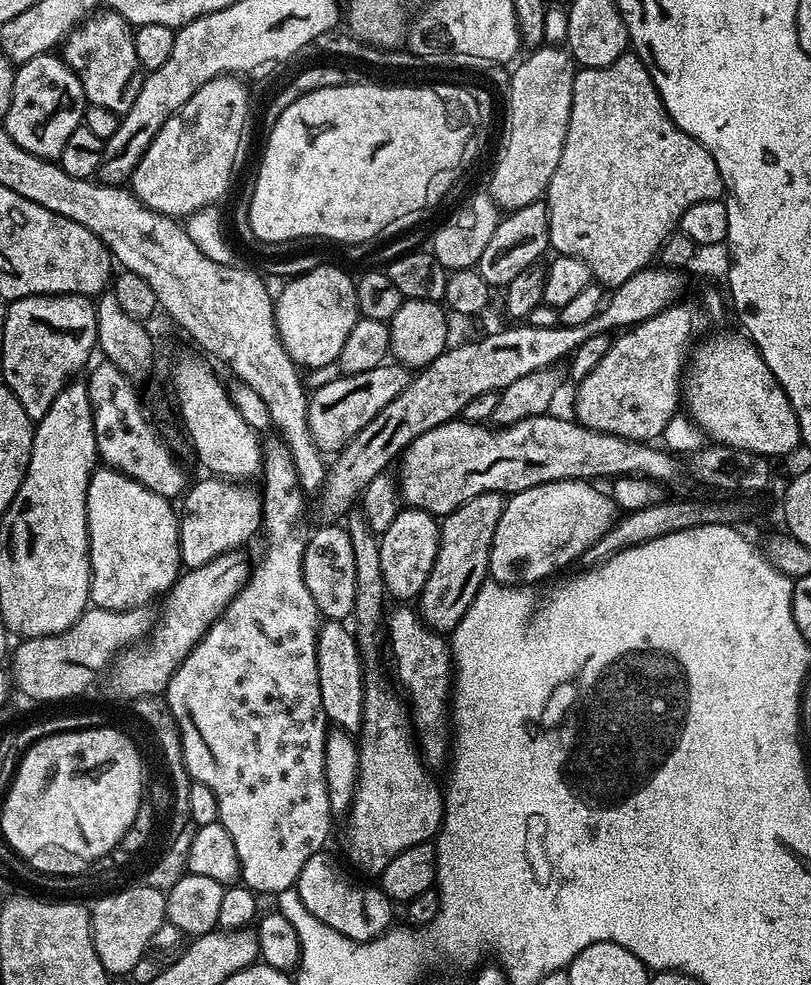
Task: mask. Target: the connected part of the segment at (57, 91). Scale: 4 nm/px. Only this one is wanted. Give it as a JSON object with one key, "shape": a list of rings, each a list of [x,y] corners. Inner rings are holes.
{"shape":[[[54,55],[30,58],[15,69],[10,110],[2,118],[2,126],[13,142],[22,150],[50,161],[60,157],[66,138],[81,127],[86,107],[82,82],[59,55]]]}

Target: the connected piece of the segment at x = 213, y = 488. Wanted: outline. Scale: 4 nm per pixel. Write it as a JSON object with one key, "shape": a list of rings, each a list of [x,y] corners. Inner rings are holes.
{"shape":[[[206,478],[187,489],[180,522],[180,563],[185,569],[217,560],[225,552],[248,544],[260,529],[261,493],[256,488],[240,488],[220,478]]]}

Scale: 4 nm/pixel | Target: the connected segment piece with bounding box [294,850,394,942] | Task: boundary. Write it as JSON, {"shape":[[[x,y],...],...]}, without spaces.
{"shape":[[[326,850],[310,856],[294,885],[303,905],[310,914],[314,914],[324,925],[338,930],[344,937],[358,942],[373,940],[389,929],[392,920],[393,903],[385,893],[377,887],[362,892],[359,886],[350,882],[347,872],[341,864]]]}

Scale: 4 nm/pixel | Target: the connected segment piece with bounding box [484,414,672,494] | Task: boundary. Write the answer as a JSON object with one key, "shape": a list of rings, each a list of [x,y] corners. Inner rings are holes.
{"shape":[[[552,415],[531,416],[508,425],[512,436],[500,436],[500,452],[508,452],[508,448],[516,452],[516,448],[520,448],[520,484],[484,484],[487,492],[515,494],[539,484],[549,484],[552,480],[627,476],[624,468],[644,468],[644,472],[652,472],[649,480],[672,472],[672,464],[660,456],[663,447],[658,446],[655,452],[648,452],[648,444],[645,448],[636,448],[636,440],[620,444],[620,436],[616,440],[608,440],[608,432],[595,432],[575,419],[559,420]]]}

